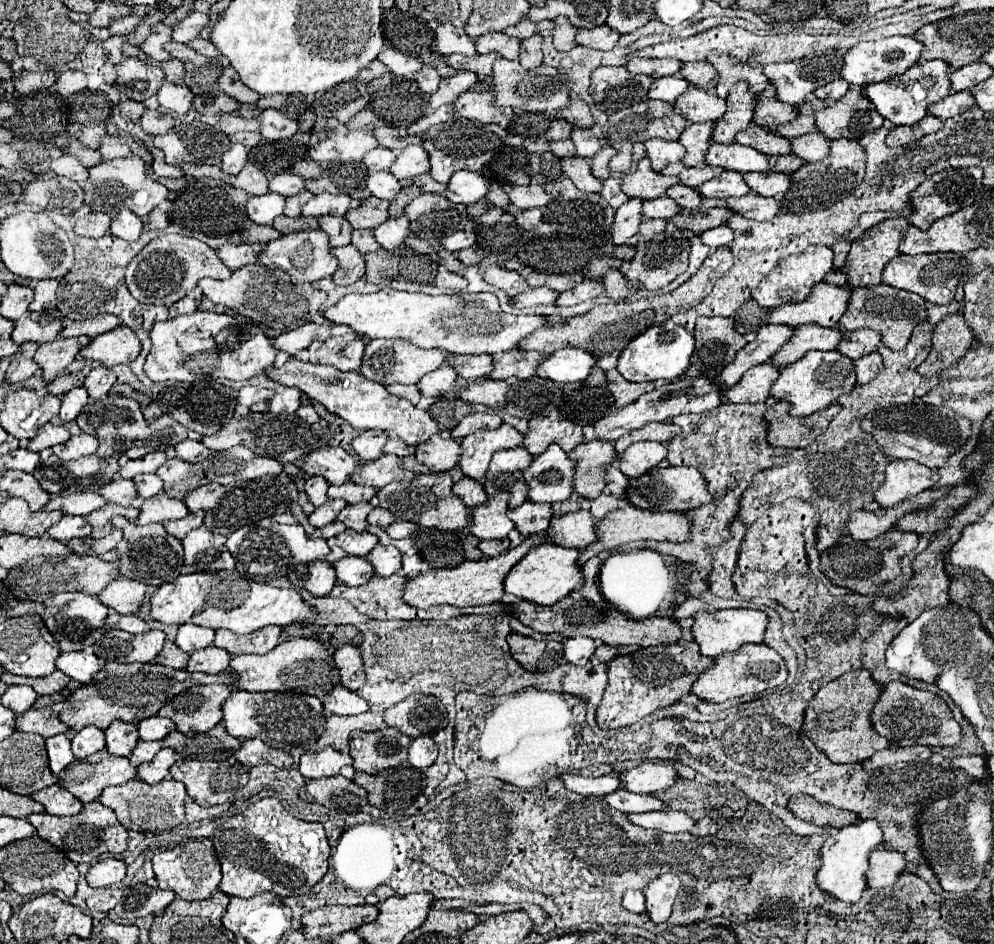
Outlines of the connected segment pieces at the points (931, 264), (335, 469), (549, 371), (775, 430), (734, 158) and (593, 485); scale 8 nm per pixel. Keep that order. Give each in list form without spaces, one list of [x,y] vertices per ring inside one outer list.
[[[925,253],[925,255],[897,255],[891,263],[887,263],[883,271],[883,283],[913,291],[935,305],[949,305],[955,297],[957,283],[963,275],[969,275],[971,263],[961,253]]]
[[[327,447],[303,457],[301,469],[309,475],[323,475],[331,485],[343,485],[351,481],[351,475],[359,471],[363,463],[339,447]]]
[[[565,347],[559,353],[549,355],[539,365],[537,375],[559,383],[585,381],[595,365],[597,365],[597,357],[591,351],[581,347]]]
[[[777,403],[767,413],[769,439],[775,447],[807,447],[811,445],[831,423],[831,419],[843,409],[839,403],[815,413],[811,417],[793,417],[789,403]]]
[[[713,143],[709,147],[705,163],[713,165],[713,167],[739,171],[739,173],[749,173],[749,171],[765,173],[765,171],[769,171],[769,157],[765,153],[759,153],[757,149],[745,147],[739,143],[733,143],[733,145]]]
[[[607,439],[583,441],[569,455],[579,461],[575,475],[575,493],[595,499],[605,487],[607,465],[619,461],[613,443]]]

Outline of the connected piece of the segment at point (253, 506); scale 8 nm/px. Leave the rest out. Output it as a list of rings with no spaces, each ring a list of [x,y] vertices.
[[[287,473],[281,475],[267,475],[255,481],[243,481],[235,485],[219,485],[219,483],[207,483],[195,491],[191,491],[185,499],[185,505],[189,511],[205,511],[205,527],[209,531],[231,535],[235,529],[243,525],[257,523],[263,517],[271,517],[275,513],[285,513],[293,501],[297,501],[297,487],[293,479]]]

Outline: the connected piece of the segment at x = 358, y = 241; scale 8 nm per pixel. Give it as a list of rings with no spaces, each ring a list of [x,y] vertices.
[[[355,229],[353,231],[353,239],[351,243],[365,255],[365,253],[371,253],[371,251],[377,251],[381,245],[375,241],[373,233],[369,229]]]

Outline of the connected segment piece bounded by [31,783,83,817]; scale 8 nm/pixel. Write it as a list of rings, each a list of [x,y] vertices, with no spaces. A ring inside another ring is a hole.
[[[51,785],[47,789],[35,791],[31,795],[35,801],[45,805],[45,811],[51,815],[59,815],[59,817],[71,817],[71,815],[79,815],[79,811],[83,811],[83,803],[71,795],[65,787]]]

